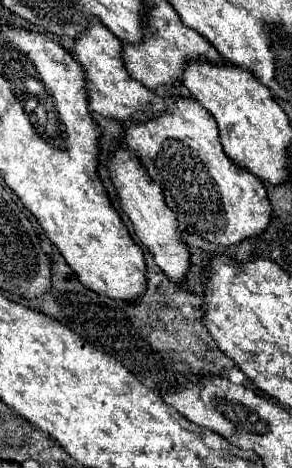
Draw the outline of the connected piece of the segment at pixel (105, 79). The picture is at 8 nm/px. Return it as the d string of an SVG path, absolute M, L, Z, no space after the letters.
M91 22L89 30L75 40L73 54L79 60L79 64L85 68L91 110L119 122L131 122L135 118L135 112L141 112L139 120L149 120L159 116L163 110L167 110L165 98L157 96L153 90L147 90L143 84L139 84L129 76L125 62L121 58L121 48L123 44L103 24L97 22Z

